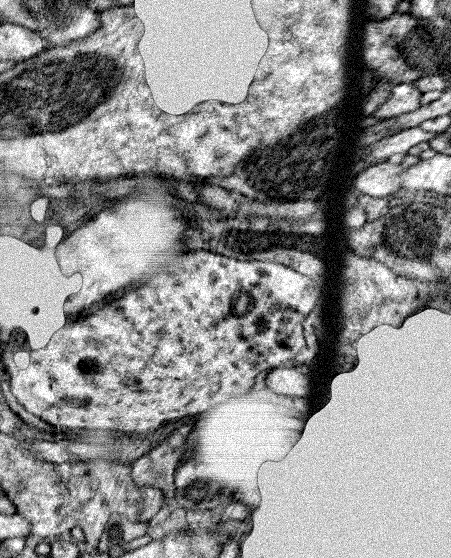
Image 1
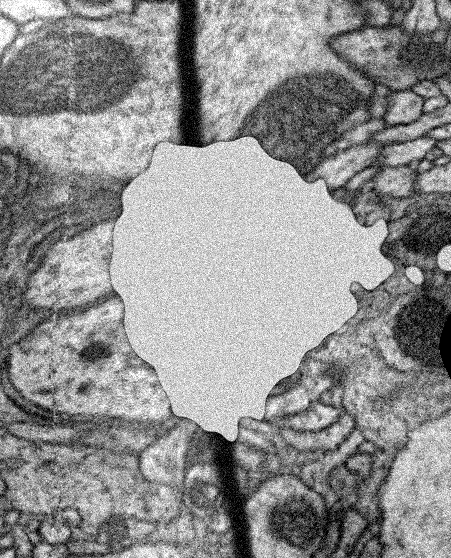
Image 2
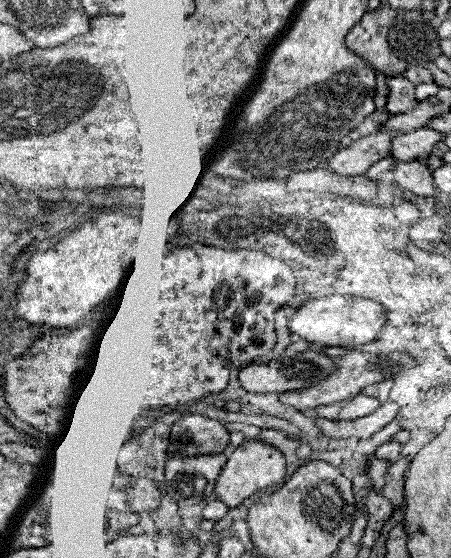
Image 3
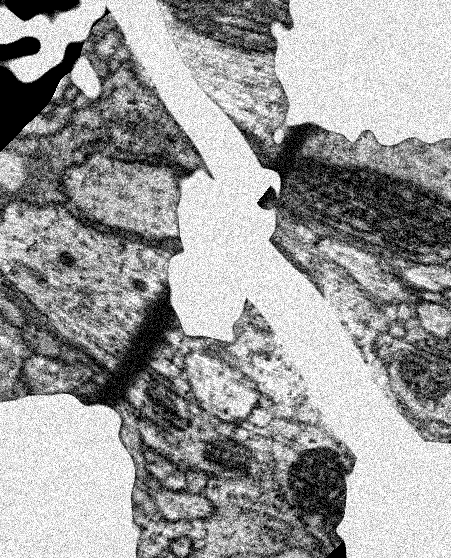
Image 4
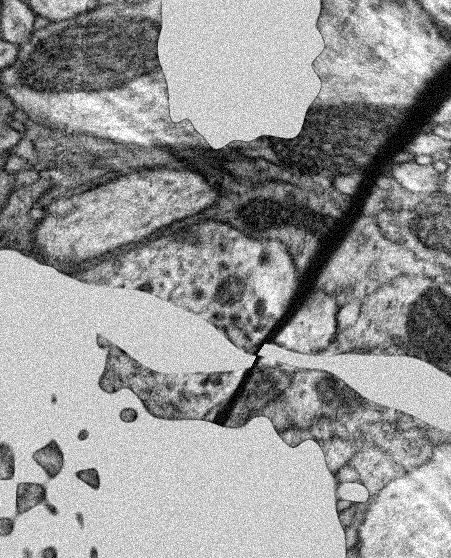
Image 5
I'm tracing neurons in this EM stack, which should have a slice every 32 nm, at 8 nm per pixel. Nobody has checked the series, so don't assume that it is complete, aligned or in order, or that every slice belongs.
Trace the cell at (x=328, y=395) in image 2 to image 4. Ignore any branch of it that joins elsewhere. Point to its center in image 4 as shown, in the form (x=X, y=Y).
(x=197, y=481)

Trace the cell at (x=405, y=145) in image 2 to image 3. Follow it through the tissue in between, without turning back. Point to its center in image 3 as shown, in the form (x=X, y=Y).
(x=417, y=143)

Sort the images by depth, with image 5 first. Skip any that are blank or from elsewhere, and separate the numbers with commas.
5, 4, 1, 3, 2

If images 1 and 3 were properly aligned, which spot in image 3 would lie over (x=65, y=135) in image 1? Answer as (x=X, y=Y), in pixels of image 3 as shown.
(x=54, y=140)

